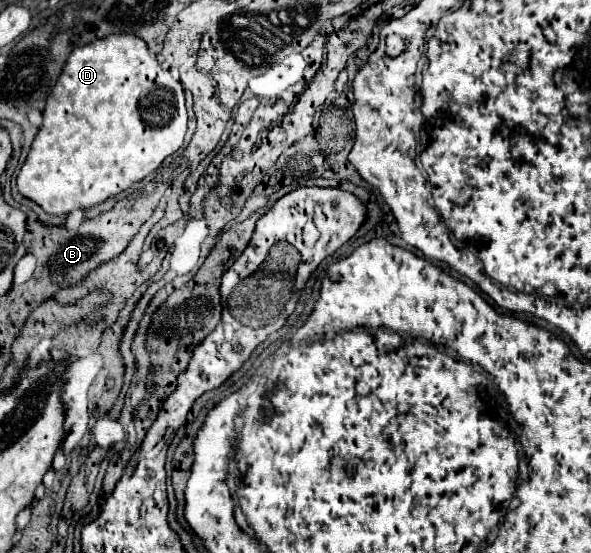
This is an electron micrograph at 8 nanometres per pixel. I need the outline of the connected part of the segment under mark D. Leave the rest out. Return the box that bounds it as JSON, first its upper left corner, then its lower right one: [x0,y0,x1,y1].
[17,34,187,216]

